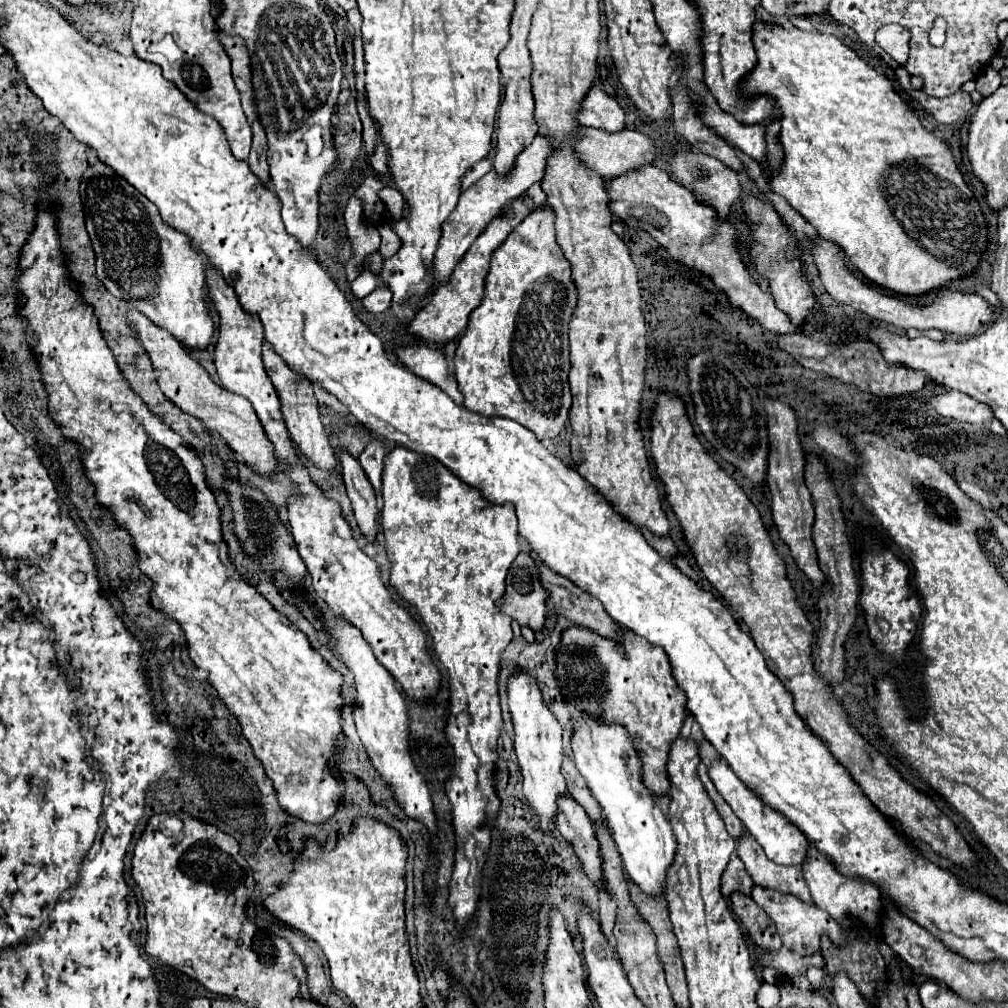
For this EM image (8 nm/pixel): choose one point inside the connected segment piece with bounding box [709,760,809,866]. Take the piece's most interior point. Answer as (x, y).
(783, 843)

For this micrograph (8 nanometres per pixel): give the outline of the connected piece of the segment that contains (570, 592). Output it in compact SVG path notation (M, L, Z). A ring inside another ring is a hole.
M543 564L539 566L541 584L545 586L545 592L549 594L547 602L557 608L559 614L569 618L575 624L597 630L601 636L613 636L617 632L617 624L613 618L603 610L601 602L593 596L589 596L583 590L577 590L575 584L571 584L567 578L555 574Z

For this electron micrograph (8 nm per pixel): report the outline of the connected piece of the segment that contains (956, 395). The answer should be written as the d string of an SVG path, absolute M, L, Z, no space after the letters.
M945 392L933 398L931 406L947 418L971 422L971 424L983 424L993 418L993 412L987 404L975 402L973 398L961 394L961 392Z

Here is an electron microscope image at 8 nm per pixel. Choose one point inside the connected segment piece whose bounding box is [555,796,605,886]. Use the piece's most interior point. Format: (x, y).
(573, 824)

